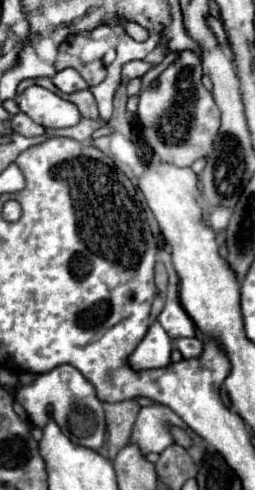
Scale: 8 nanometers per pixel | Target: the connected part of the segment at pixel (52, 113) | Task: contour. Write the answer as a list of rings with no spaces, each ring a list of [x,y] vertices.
[[[36,84],[20,94],[18,106],[24,114],[28,114],[36,124],[44,128],[76,126],[82,118],[74,102]]]

